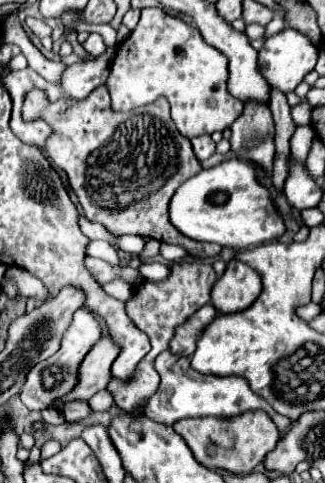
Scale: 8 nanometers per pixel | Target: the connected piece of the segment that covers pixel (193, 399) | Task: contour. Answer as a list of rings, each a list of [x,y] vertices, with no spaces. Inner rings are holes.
[[[164,350],[162,354],[156,356],[154,368],[160,374],[160,388],[148,400],[148,406],[144,410],[144,414],[148,418],[152,418],[154,422],[174,424],[176,420],[190,418],[190,416],[222,416],[222,418],[232,418],[232,416],[244,414],[248,410],[258,410],[260,408],[260,410],[264,410],[276,422],[280,434],[284,434],[288,430],[288,426],[292,424],[290,418],[280,416],[276,410],[272,410],[272,406],[264,398],[256,396],[250,390],[250,386],[248,386],[248,382],[244,378],[238,378],[238,376],[220,378],[220,376],[198,374],[196,370],[190,368],[190,360],[188,358],[176,356],[172,352],[168,352],[168,350]]]

